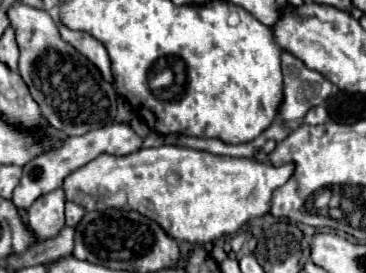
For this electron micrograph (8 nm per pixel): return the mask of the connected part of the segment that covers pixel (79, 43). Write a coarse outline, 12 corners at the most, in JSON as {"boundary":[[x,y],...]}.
{"boundary":[[58,22],[60,36],[112,82],[110,58],[94,36]]}

